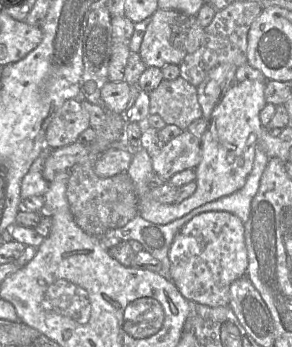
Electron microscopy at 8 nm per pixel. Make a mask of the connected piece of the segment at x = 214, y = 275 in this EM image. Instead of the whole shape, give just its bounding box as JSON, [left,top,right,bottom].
[169,211,247,307]

